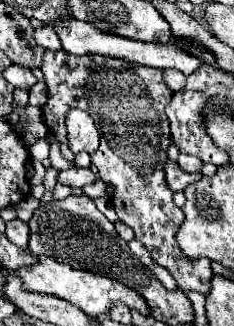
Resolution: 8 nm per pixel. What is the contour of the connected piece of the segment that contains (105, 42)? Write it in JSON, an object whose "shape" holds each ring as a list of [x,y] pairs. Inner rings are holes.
{"shape":[[[62,19],[58,23],[52,23],[52,29],[58,33],[58,37],[62,39],[62,47],[72,53],[72,55],[106,55],[106,57],[118,57],[130,63],[138,63],[138,65],[148,65],[148,67],[158,67],[158,69],[178,69],[184,75],[192,75],[194,71],[198,71],[200,67],[204,67],[204,61],[190,55],[188,51],[180,49],[174,43],[162,45],[162,43],[144,43],[144,41],[134,41],[128,37],[120,37],[120,35],[112,35],[112,33],[104,33],[100,29],[96,29],[92,23],[88,21],[78,21],[78,19]]]}

